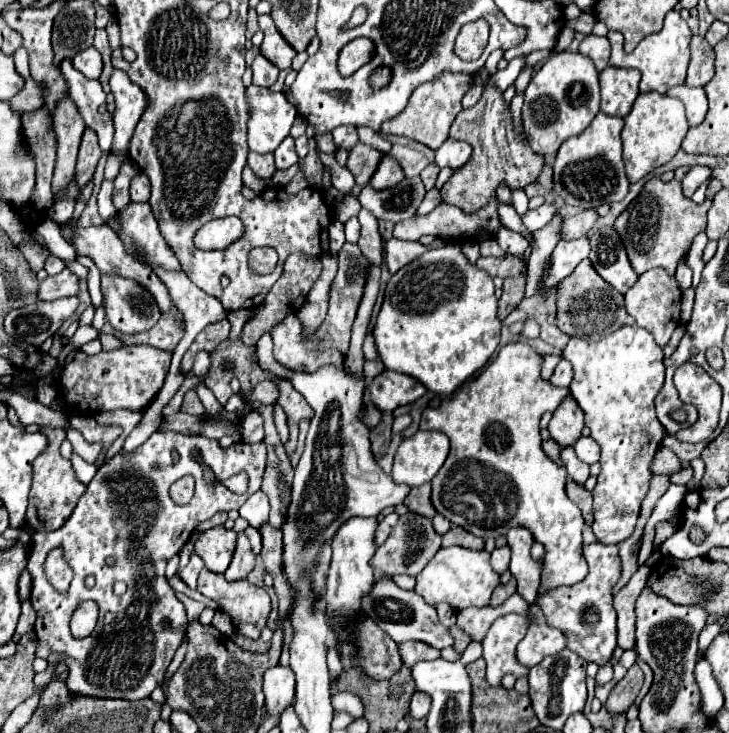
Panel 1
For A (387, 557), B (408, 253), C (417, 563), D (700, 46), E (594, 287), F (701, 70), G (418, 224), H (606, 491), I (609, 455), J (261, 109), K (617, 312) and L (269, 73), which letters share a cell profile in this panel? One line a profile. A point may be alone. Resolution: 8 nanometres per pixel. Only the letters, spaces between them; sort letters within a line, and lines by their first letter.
A C
B
D F
E K
G
H I
J
L

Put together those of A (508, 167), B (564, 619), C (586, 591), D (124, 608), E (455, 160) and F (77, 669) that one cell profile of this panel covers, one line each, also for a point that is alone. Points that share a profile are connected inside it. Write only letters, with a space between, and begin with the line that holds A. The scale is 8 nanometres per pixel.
A
B C
D F
E

